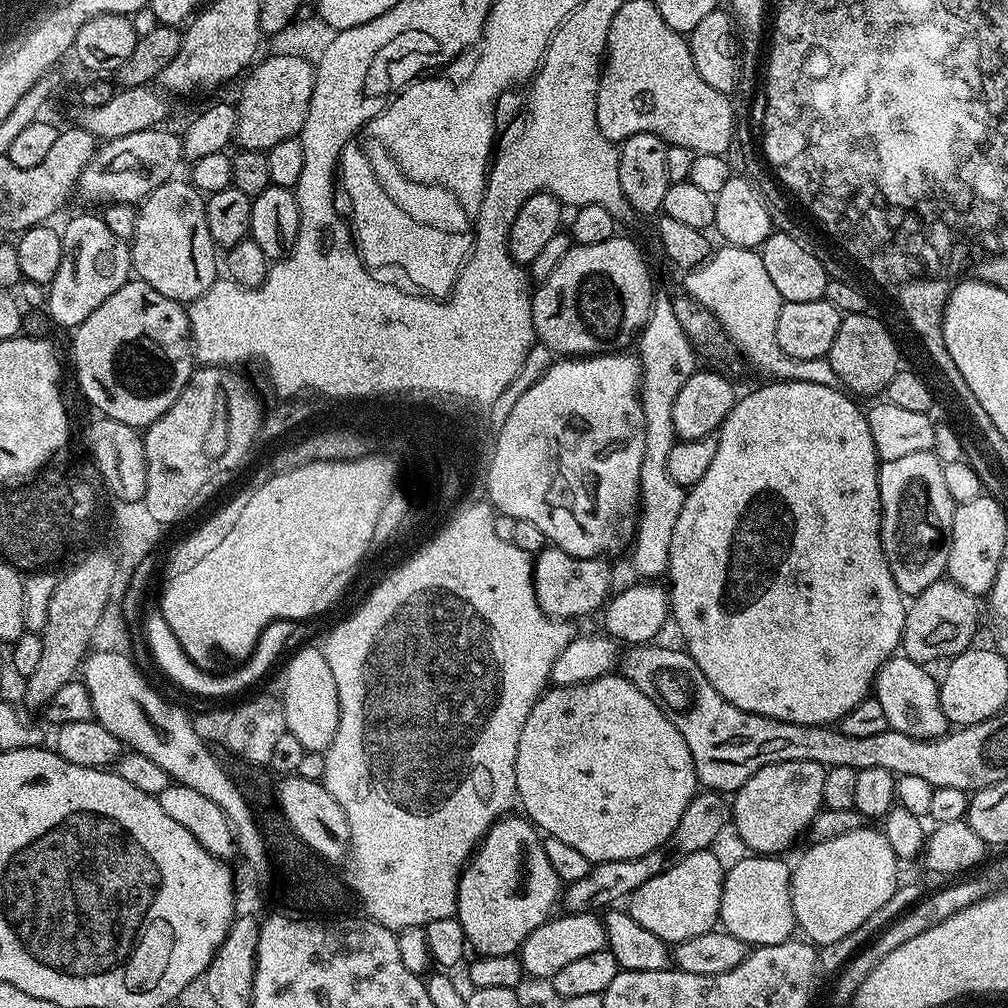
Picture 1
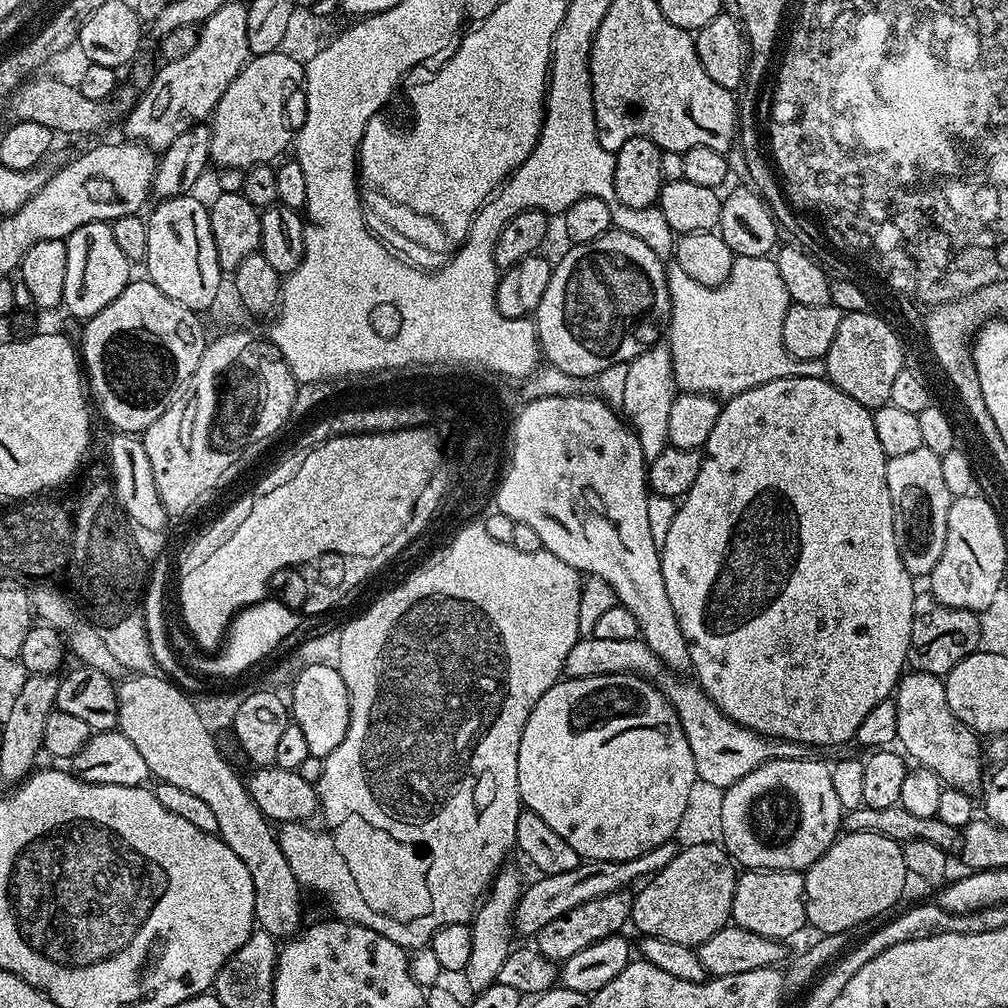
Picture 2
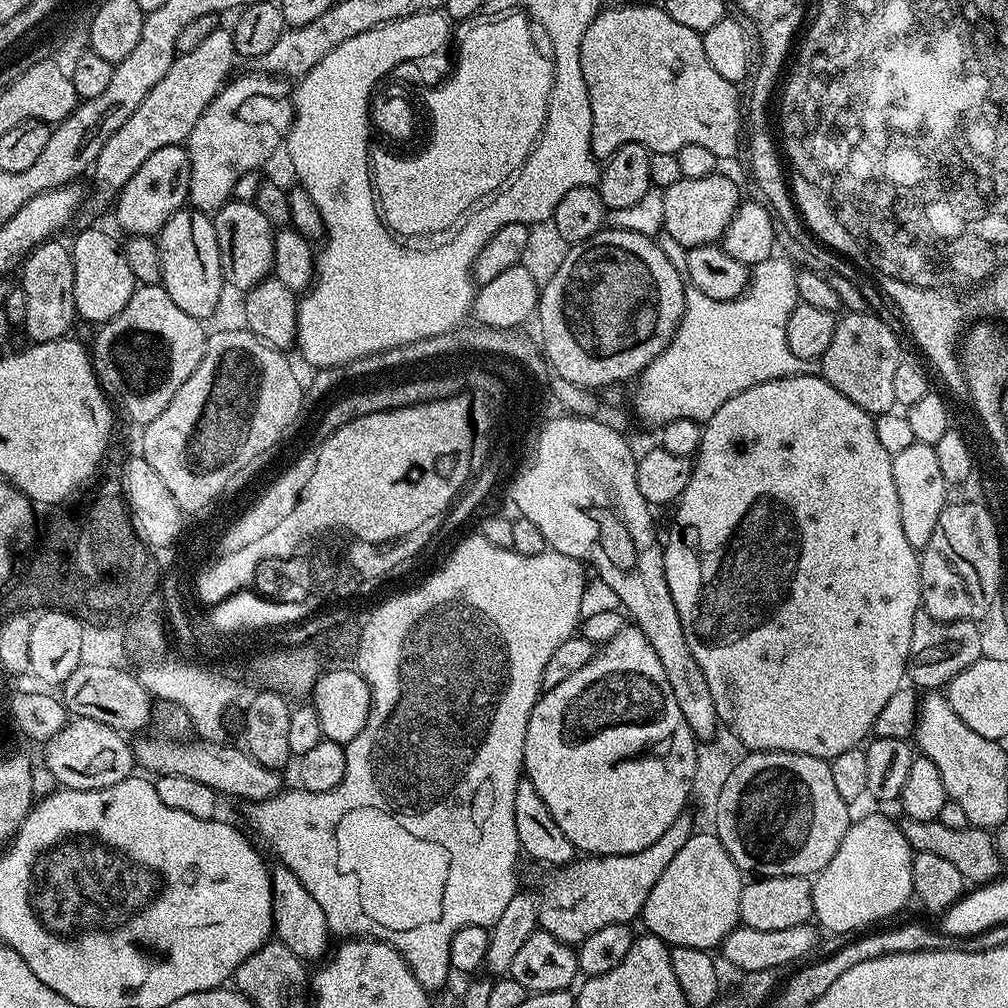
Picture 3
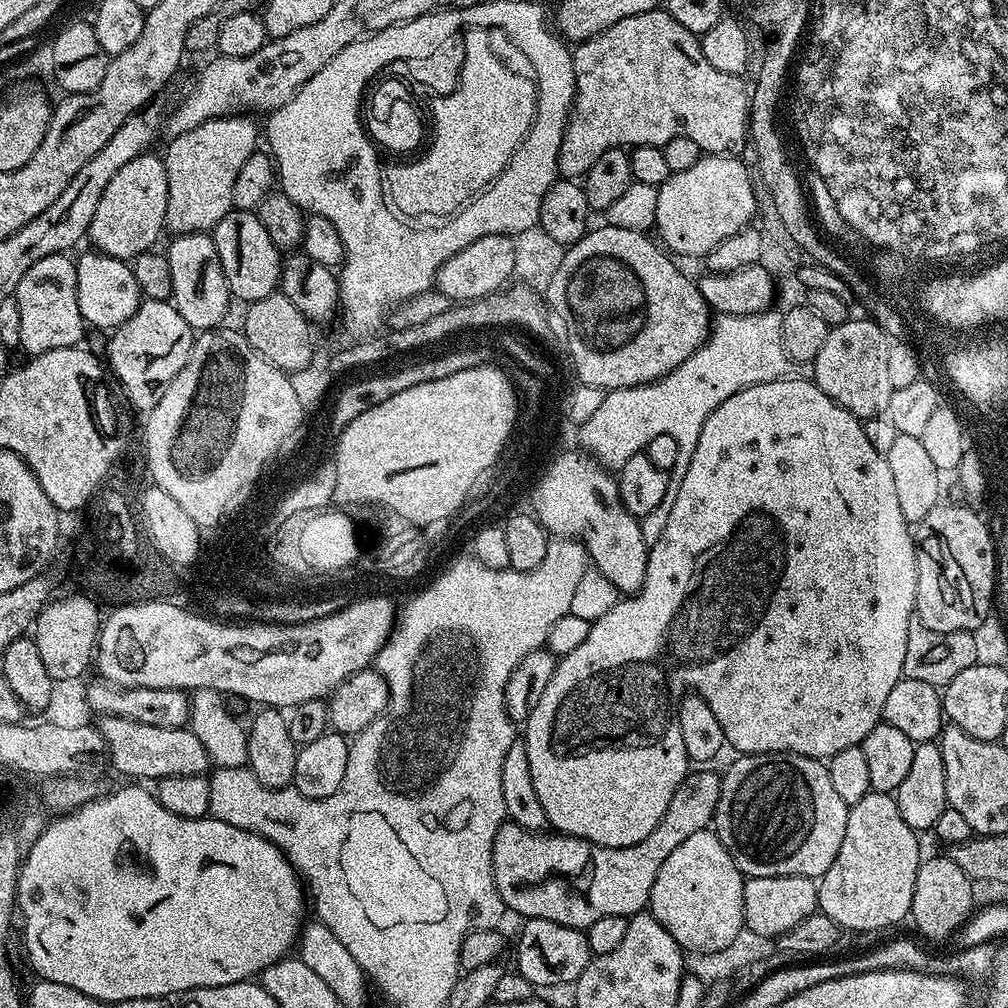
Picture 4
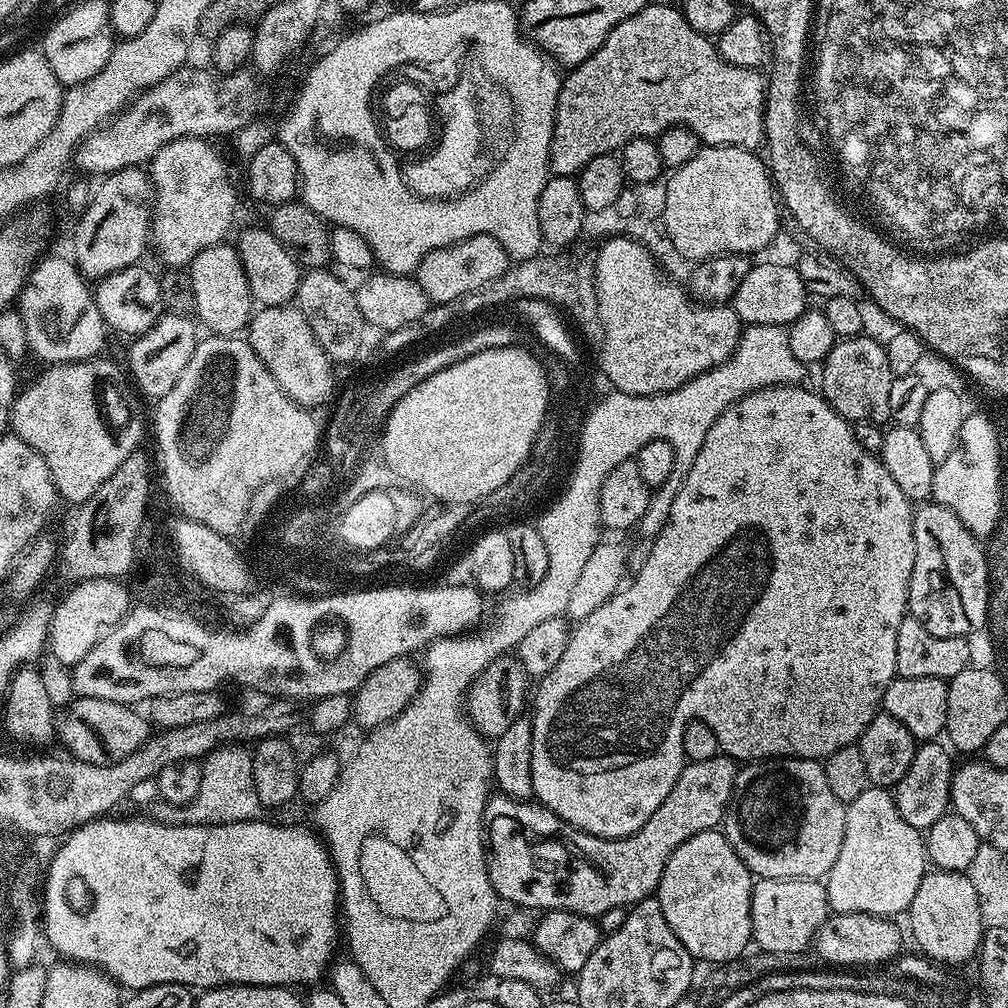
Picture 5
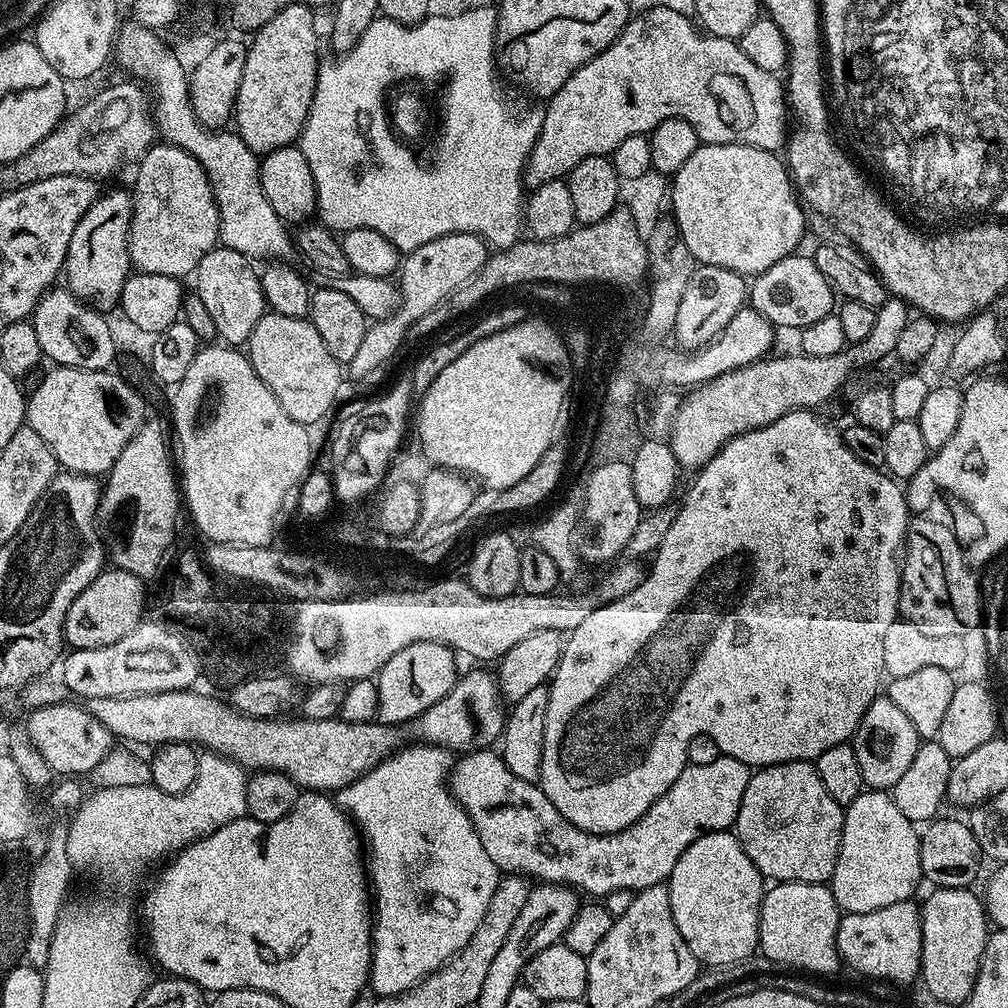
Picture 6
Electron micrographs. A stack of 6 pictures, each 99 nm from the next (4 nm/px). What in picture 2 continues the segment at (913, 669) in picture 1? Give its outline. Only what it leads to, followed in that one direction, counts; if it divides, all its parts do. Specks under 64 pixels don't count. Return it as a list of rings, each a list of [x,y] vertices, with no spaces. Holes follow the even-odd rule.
[[[909,671],[901,676],[894,699],[898,710],[896,739],[899,747],[919,767],[934,770],[934,774],[938,774],[945,785],[965,790],[976,787],[979,789],[985,779],[984,764],[986,765],[982,755],[982,740],[957,718],[954,710],[950,710],[950,702],[946,702],[943,679],[934,674]]]

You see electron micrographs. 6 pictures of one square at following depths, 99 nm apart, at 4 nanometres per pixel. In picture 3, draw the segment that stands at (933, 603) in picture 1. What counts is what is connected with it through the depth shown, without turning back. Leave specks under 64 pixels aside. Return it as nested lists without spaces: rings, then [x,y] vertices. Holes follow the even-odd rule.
[[[917,612],[914,630],[910,630],[907,679],[920,690],[943,689],[958,673],[966,670],[966,666],[981,659],[979,630],[975,620],[935,620],[929,612]]]

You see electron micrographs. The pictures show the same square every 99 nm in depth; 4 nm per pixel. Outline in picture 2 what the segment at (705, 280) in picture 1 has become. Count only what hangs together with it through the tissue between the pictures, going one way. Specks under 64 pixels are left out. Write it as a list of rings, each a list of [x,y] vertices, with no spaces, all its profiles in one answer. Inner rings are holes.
[[[735,257],[730,278],[717,288],[694,282],[675,258],[667,261],[666,271],[672,303],[666,347],[672,355],[672,377],[680,392],[731,398],[787,376],[825,375],[823,360],[795,360],[782,342],[782,322],[790,301],[775,259]]]

